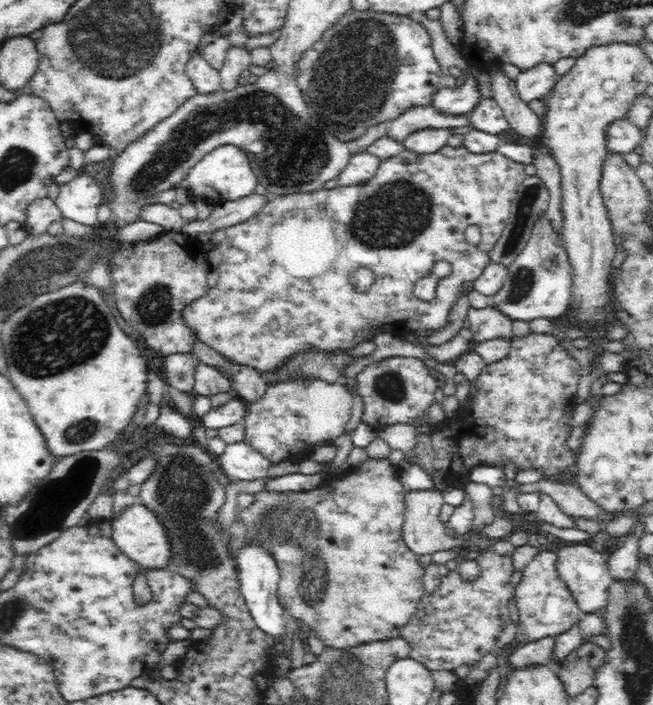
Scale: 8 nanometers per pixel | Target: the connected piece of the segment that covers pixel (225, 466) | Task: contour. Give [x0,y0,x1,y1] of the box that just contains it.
[217,440,270,481]

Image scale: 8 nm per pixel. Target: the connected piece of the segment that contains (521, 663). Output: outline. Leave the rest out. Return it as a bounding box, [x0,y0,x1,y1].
[508,637,554,670]

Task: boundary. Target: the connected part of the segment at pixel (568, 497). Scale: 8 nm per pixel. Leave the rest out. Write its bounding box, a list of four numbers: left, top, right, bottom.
[536,479,611,520]

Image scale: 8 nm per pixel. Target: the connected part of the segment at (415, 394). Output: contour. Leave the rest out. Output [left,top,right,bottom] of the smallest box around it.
[350,357,438,426]

